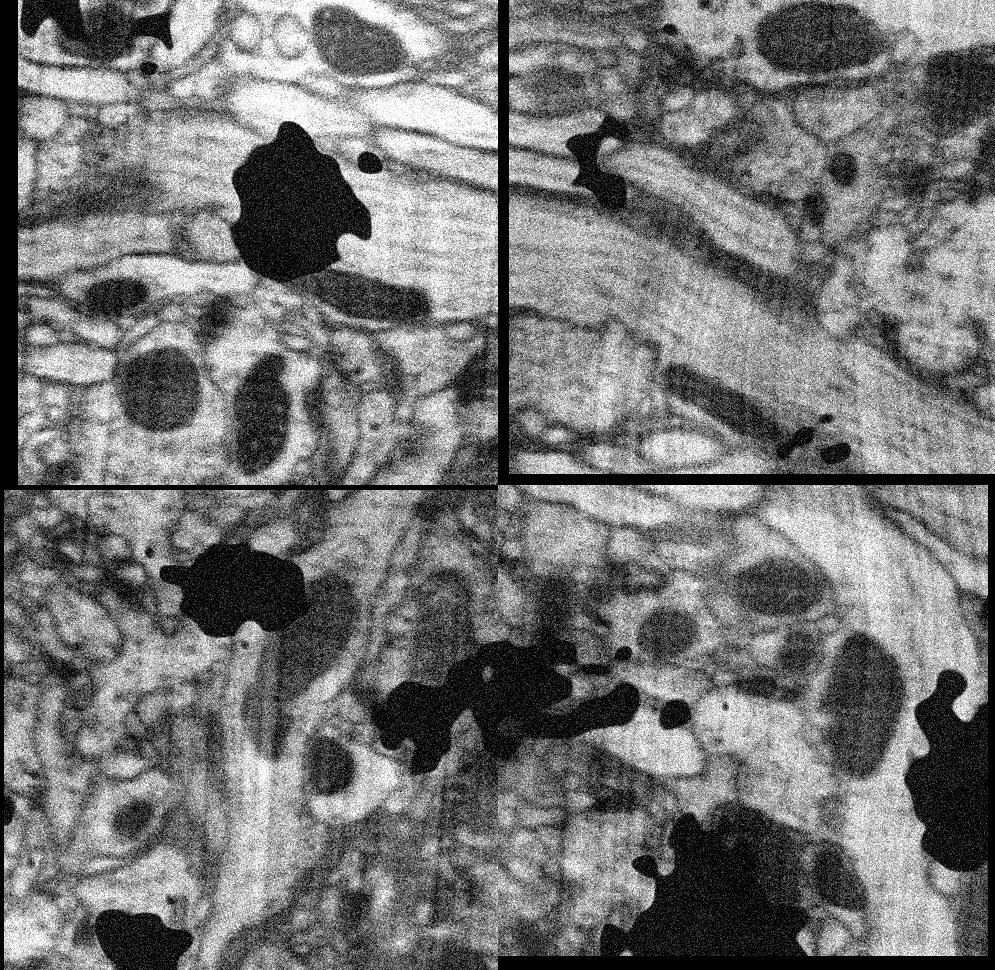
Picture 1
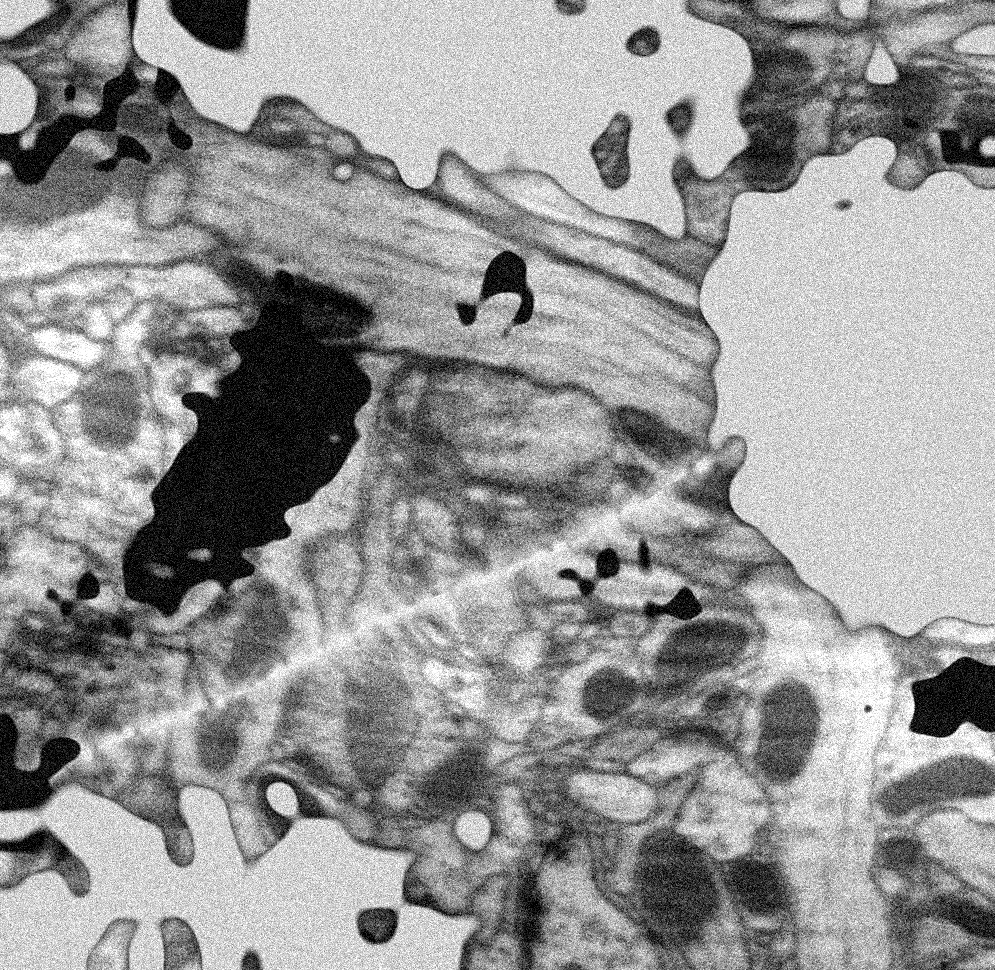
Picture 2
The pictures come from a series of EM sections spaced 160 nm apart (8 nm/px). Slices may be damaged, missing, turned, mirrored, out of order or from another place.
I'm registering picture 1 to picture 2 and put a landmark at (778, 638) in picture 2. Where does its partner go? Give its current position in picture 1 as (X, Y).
(849, 598)

